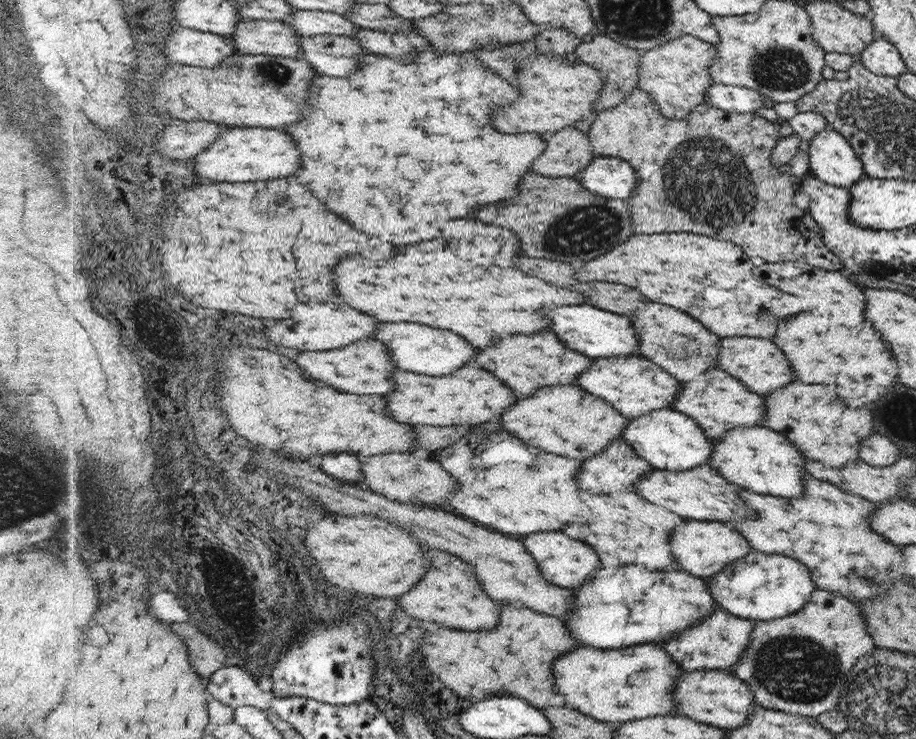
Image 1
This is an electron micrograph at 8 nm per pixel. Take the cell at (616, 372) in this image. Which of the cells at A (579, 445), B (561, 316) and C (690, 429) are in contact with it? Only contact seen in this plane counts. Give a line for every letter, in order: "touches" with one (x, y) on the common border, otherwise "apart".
A: touches (603, 399)
B: touches (616, 355)
C: touches (649, 412)

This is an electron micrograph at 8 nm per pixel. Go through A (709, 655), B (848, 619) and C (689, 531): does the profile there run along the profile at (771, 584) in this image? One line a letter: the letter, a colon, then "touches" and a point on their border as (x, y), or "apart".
A: touches (735, 615)
B: touches (790, 613)
C: touches (727, 565)

